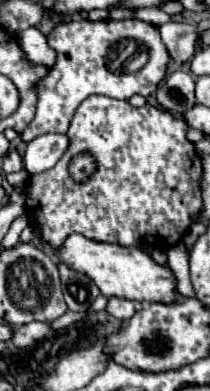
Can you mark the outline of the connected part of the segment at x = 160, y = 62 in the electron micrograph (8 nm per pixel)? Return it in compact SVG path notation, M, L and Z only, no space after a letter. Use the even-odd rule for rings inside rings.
M78 19L78 21L64 21L58 23L52 33L48 35L48 45L56 51L56 63L48 69L48 73L38 81L36 93L38 93L38 103L36 103L36 117L32 123L24 129L20 135L24 143L32 141L34 137L42 133L66 133L70 119L78 105L96 93L114 97L114 99L130 99L132 95L144 95L148 97L150 93L156 91L158 83L166 75L166 65L168 65L168 49L160 39L160 29L156 25L144 23L140 19L126 19L126 21L90 21L90 19Z

